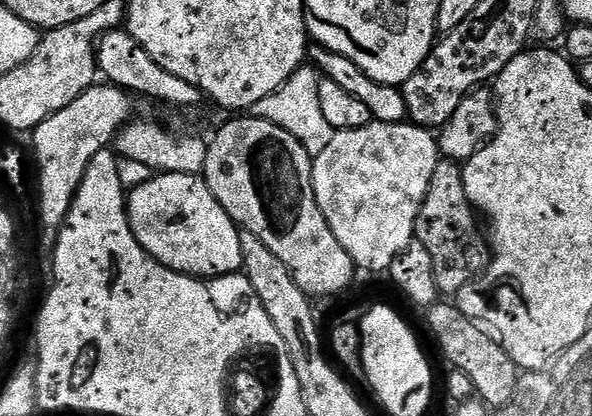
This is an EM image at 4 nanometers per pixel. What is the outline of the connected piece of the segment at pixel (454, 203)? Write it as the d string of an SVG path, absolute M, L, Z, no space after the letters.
M440 160L436 172L432 172L432 184L428 184L428 196L424 196L414 229L415 239L424 244L428 256L432 256L439 295L457 296L460 288L475 281L488 265L488 246L483 235L482 238L478 235L478 222L474 217L476 211L464 192L462 166L457 162Z

